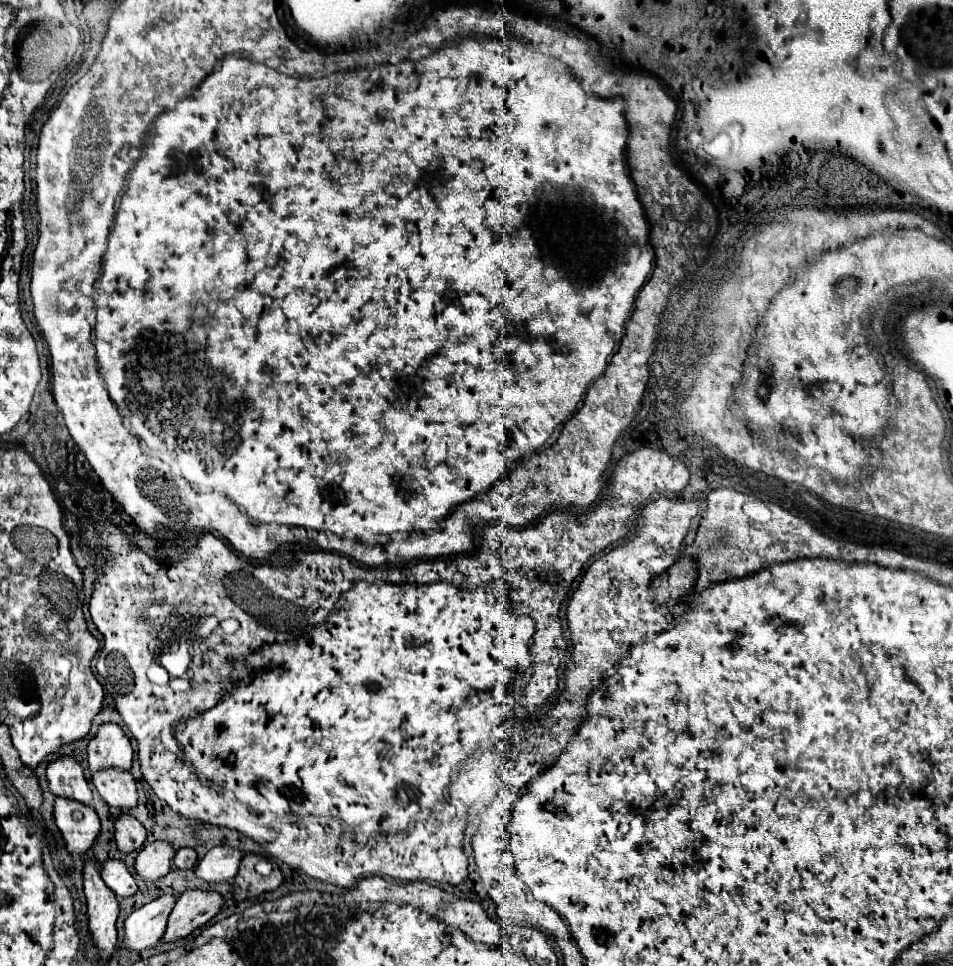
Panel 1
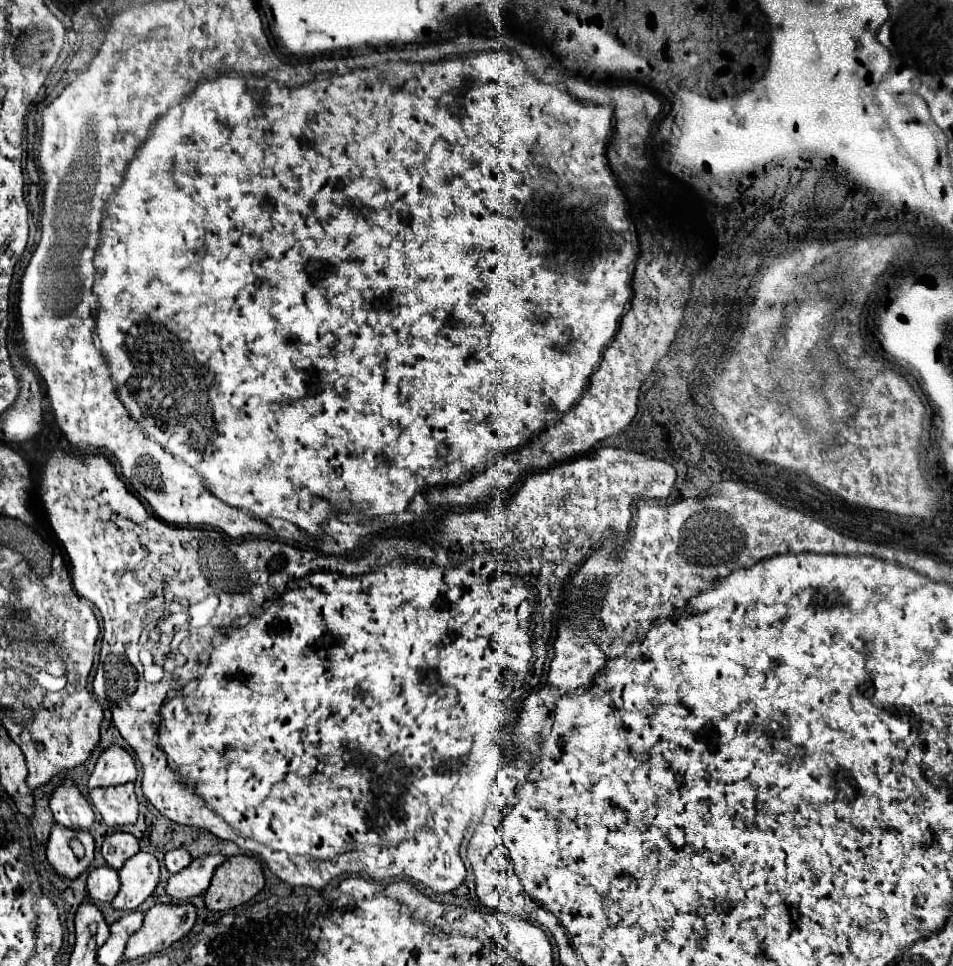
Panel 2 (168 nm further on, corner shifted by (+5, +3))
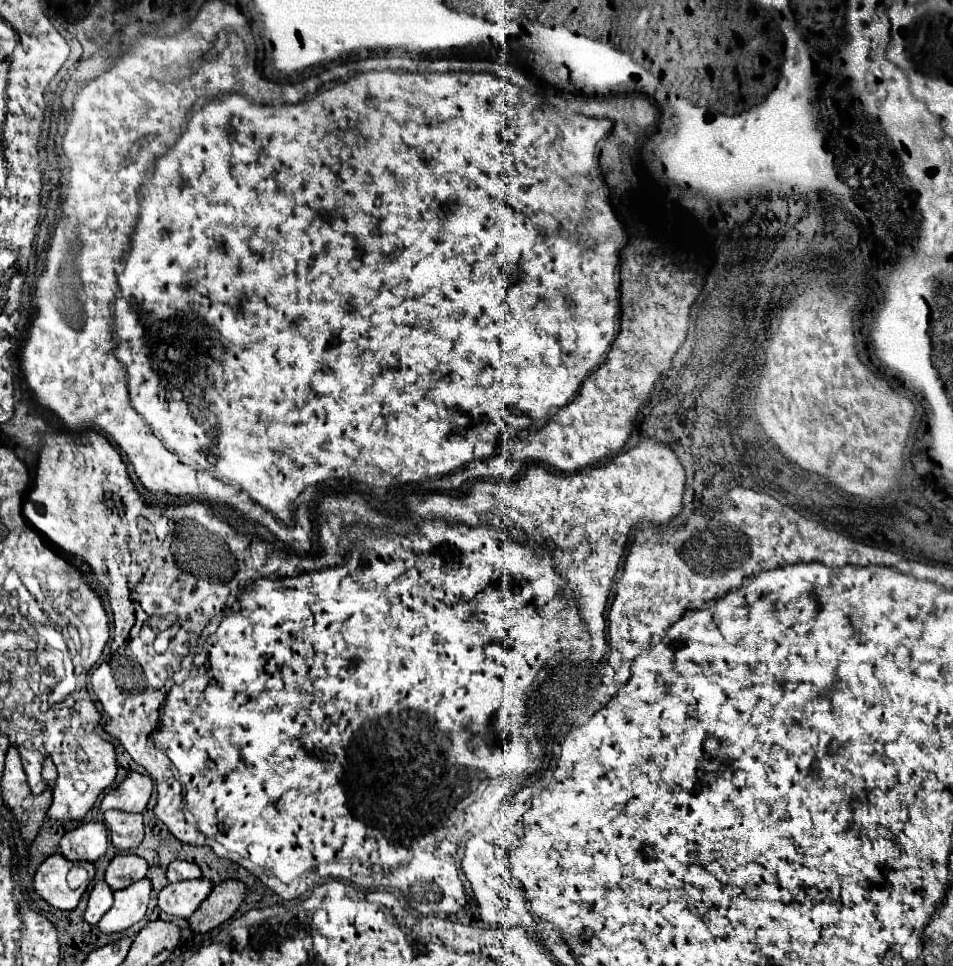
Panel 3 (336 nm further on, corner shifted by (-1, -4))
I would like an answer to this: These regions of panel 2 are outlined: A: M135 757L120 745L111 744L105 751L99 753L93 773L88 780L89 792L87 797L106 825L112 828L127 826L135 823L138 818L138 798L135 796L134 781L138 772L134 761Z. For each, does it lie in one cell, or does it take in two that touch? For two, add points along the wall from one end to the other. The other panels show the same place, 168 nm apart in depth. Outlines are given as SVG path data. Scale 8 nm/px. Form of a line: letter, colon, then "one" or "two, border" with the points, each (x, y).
A: two, border (133, 782), (127, 781), (109, 786), (95, 786), (89, 790)

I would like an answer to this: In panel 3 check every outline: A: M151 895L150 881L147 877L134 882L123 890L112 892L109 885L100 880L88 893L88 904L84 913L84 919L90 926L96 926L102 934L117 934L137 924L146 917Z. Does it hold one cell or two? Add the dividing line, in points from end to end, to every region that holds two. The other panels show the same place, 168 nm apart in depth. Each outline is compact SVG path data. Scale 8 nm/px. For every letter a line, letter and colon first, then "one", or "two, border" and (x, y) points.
A: two, border (114, 892), (110, 907), (101, 916), (96, 925)

